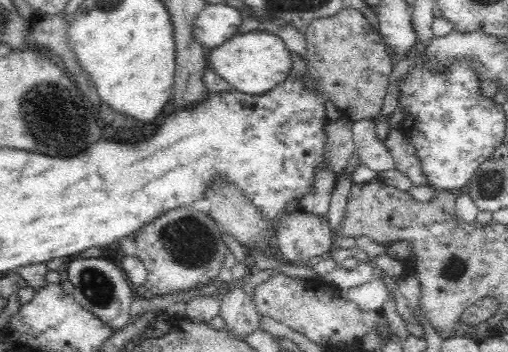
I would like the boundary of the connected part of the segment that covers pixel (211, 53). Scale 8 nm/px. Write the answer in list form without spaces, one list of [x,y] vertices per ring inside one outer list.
[[[249,31],[236,33],[227,42],[207,50],[208,66],[233,89],[245,94],[265,94],[273,86],[281,84],[291,70],[290,51],[285,43],[273,33]]]

